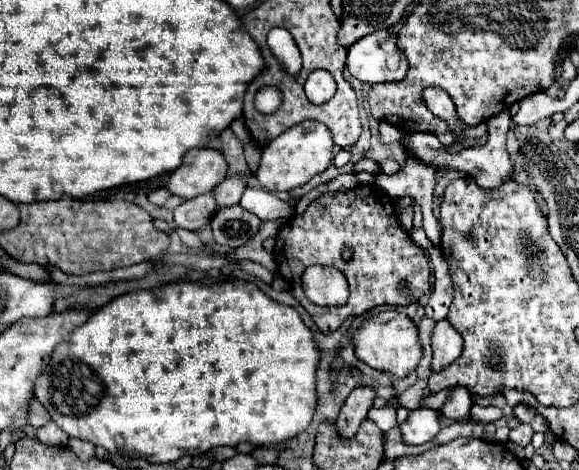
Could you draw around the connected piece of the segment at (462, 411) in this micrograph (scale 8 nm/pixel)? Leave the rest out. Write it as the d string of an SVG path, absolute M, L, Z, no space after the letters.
M456 387L450 397L446 399L442 413L444 417L452 421L468 421L470 419L470 409L472 409L472 397L466 387Z

